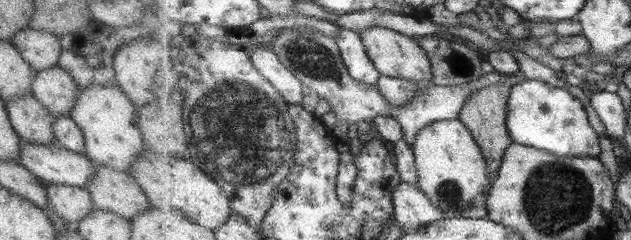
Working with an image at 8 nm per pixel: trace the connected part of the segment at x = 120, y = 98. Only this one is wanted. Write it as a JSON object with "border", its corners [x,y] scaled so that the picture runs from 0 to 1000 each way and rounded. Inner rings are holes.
{"border":[[[147,350],[125,371],[127,383],[108,483],[128,542],[135,604],[132,638],[149,679],[200,717],[204,683],[230,625],[225,563],[216,517],[217,450],[182,350]]]}

